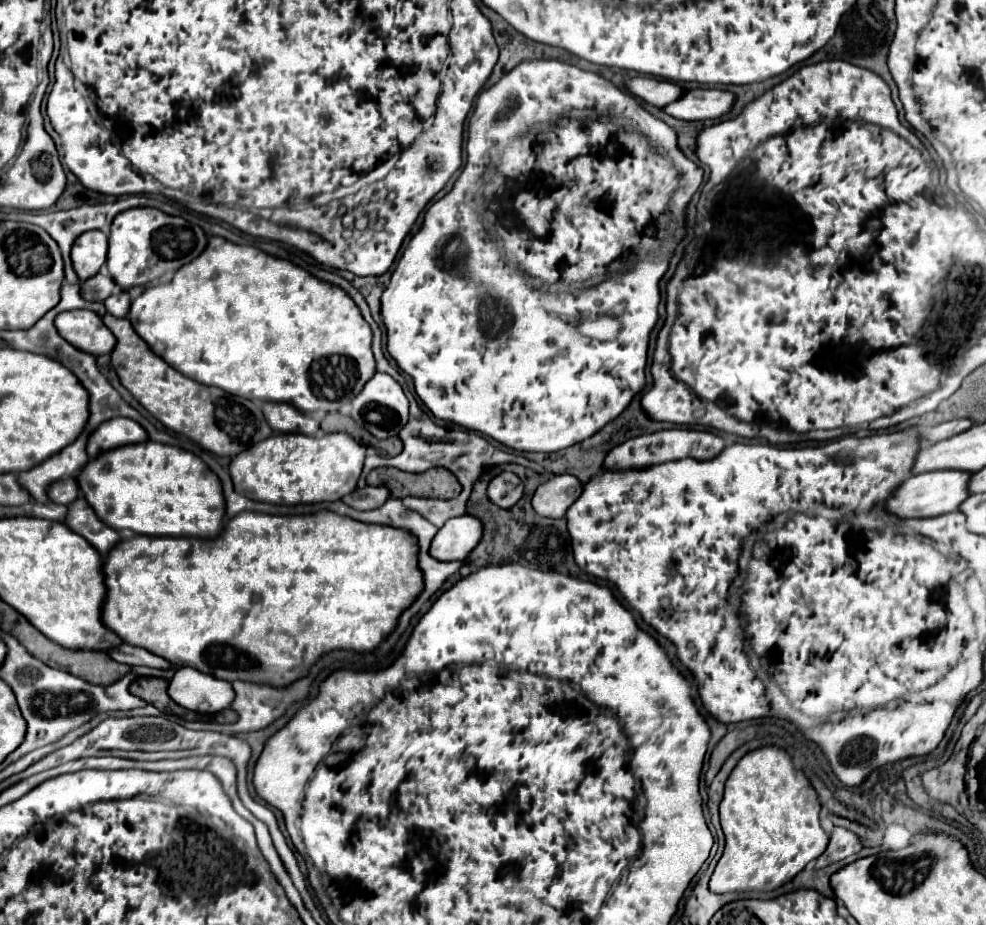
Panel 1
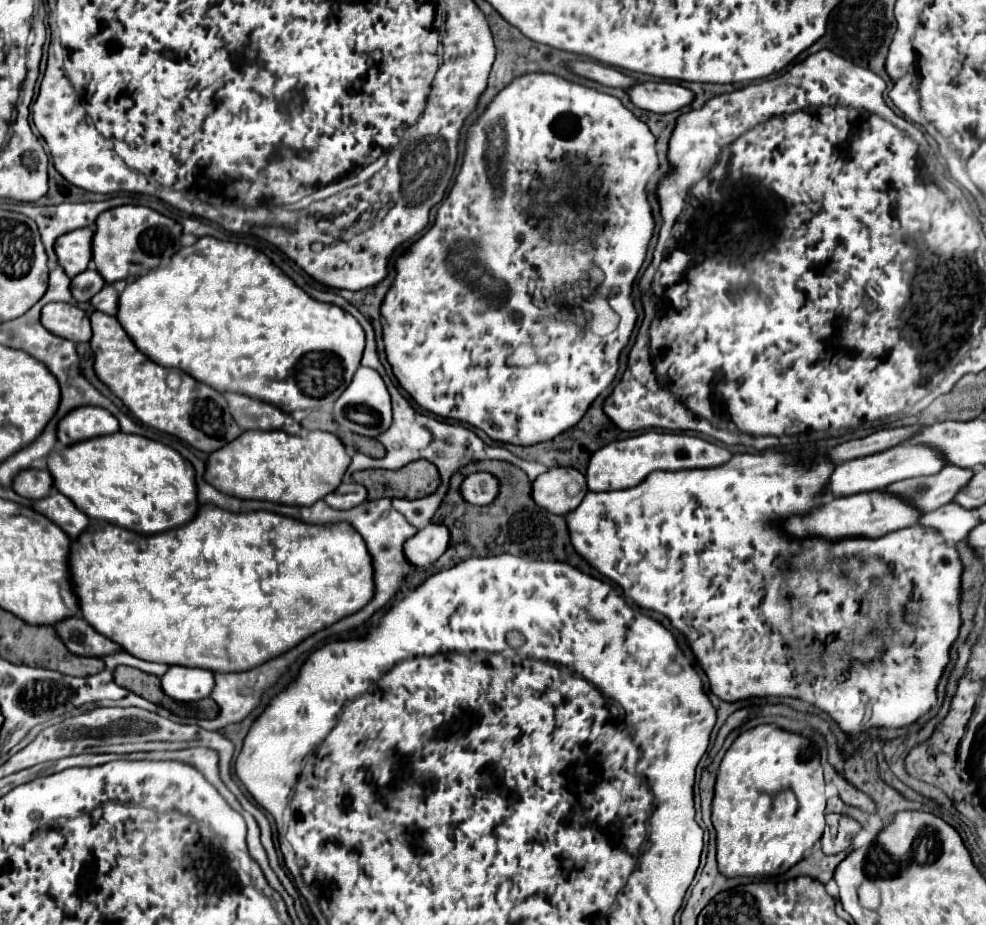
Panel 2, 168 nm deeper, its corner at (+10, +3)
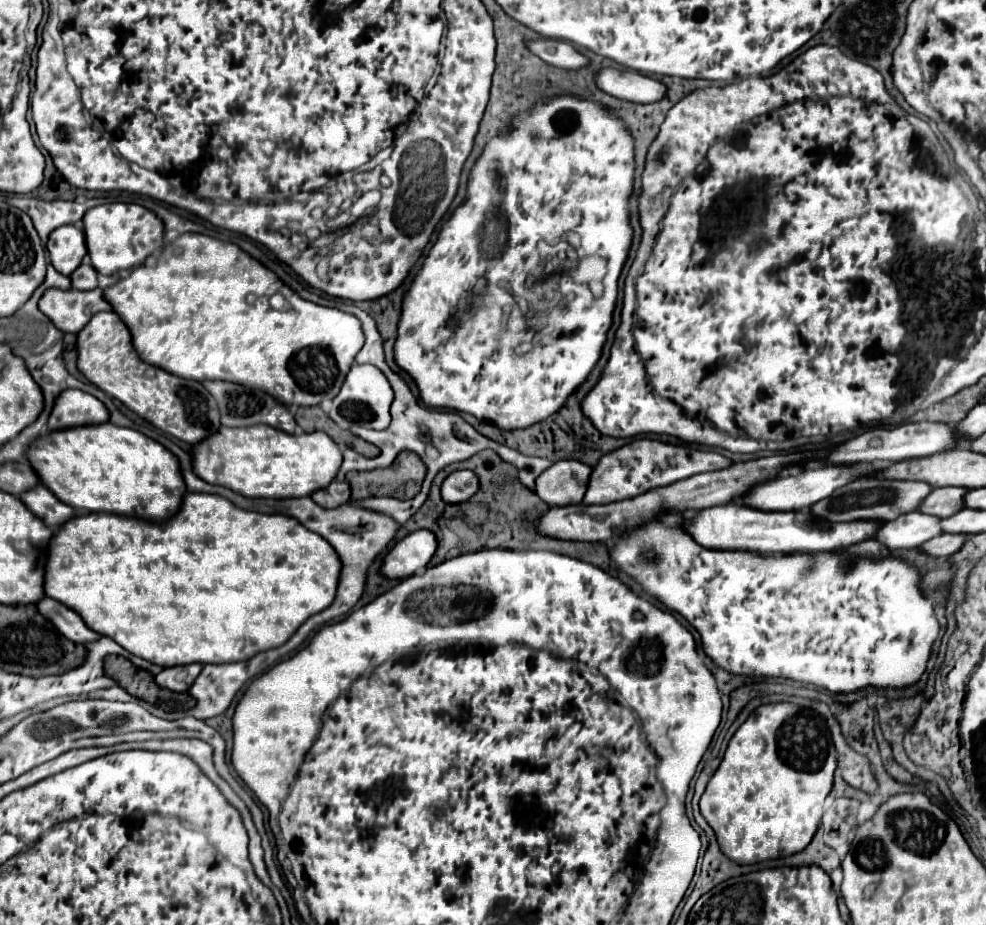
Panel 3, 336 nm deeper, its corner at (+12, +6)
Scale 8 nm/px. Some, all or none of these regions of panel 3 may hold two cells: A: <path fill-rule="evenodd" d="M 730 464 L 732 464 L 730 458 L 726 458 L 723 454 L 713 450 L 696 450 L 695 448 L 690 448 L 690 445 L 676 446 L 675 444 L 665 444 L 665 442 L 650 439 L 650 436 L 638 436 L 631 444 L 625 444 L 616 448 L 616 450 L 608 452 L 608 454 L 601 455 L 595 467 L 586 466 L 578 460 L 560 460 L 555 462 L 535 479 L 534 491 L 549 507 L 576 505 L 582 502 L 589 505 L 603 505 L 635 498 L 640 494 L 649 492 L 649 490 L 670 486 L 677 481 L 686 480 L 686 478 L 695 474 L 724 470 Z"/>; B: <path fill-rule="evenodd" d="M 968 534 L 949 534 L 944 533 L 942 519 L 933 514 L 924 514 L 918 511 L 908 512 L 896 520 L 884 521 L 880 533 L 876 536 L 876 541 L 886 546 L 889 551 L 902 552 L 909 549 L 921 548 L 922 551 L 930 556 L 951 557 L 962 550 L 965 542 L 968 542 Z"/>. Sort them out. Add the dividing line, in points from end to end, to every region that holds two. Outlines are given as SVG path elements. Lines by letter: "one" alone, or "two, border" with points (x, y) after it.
A: two, border (592, 467), (583, 494), (583, 501)
B: two, border (944, 533), (929, 538), (920, 547)

